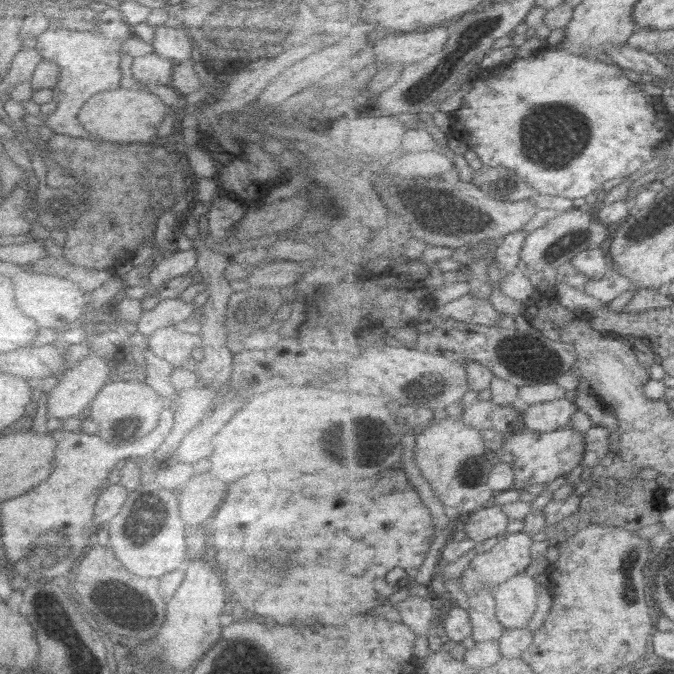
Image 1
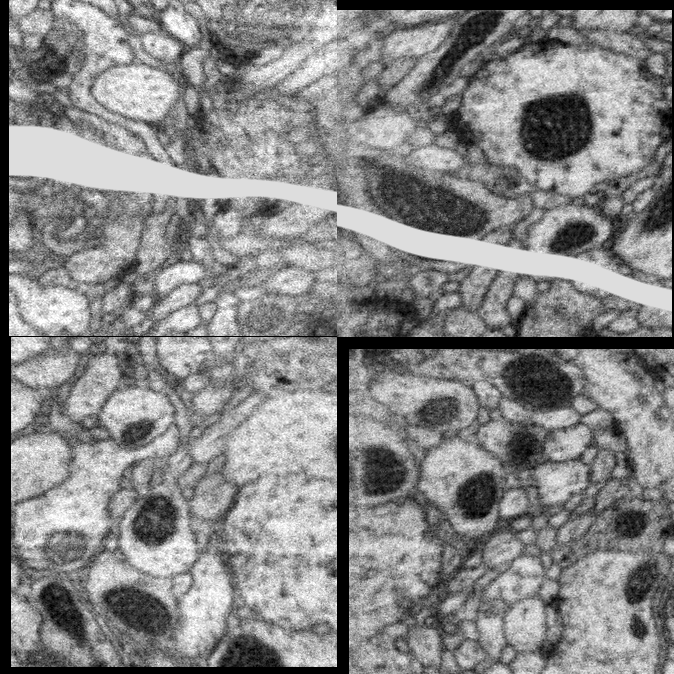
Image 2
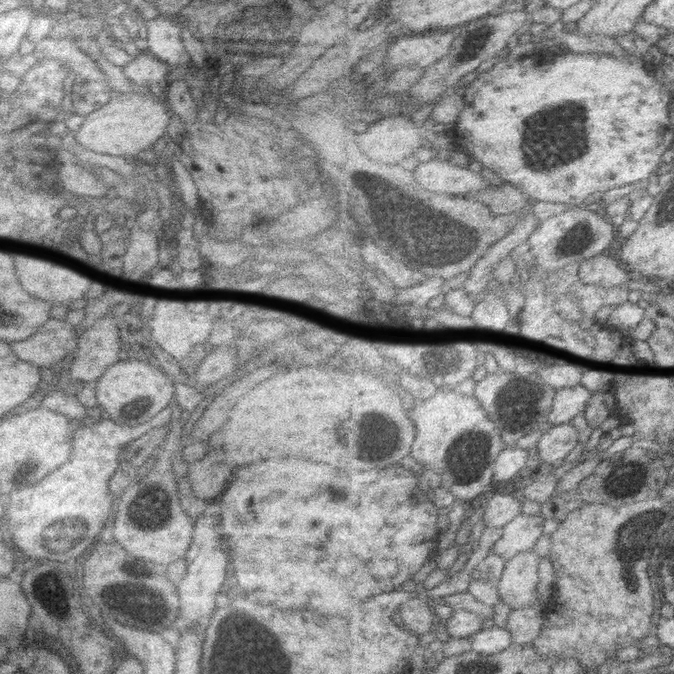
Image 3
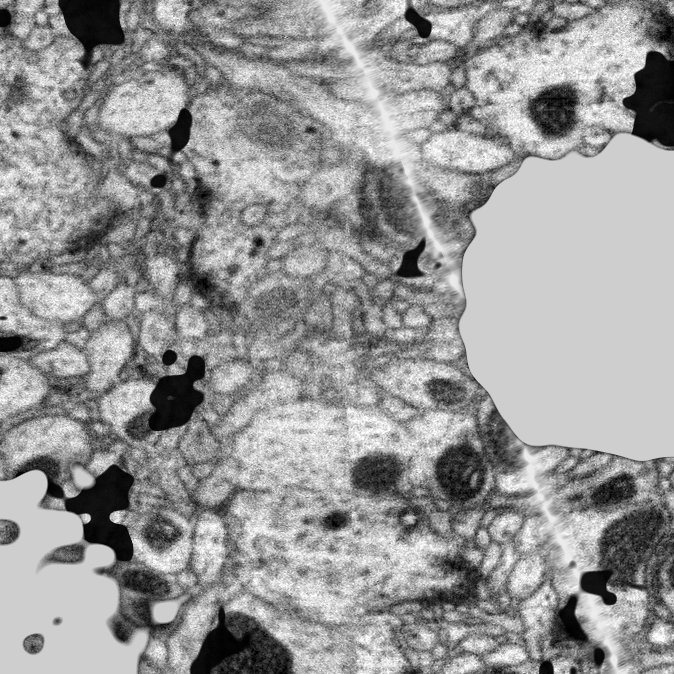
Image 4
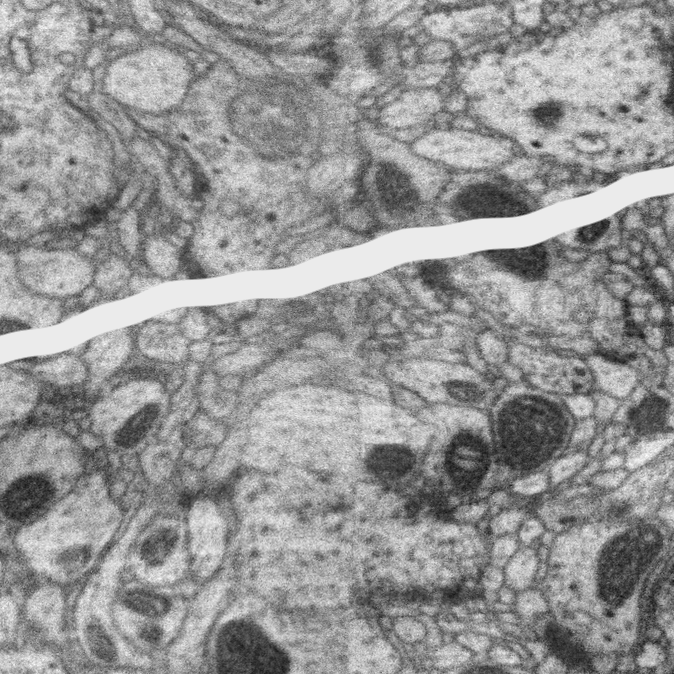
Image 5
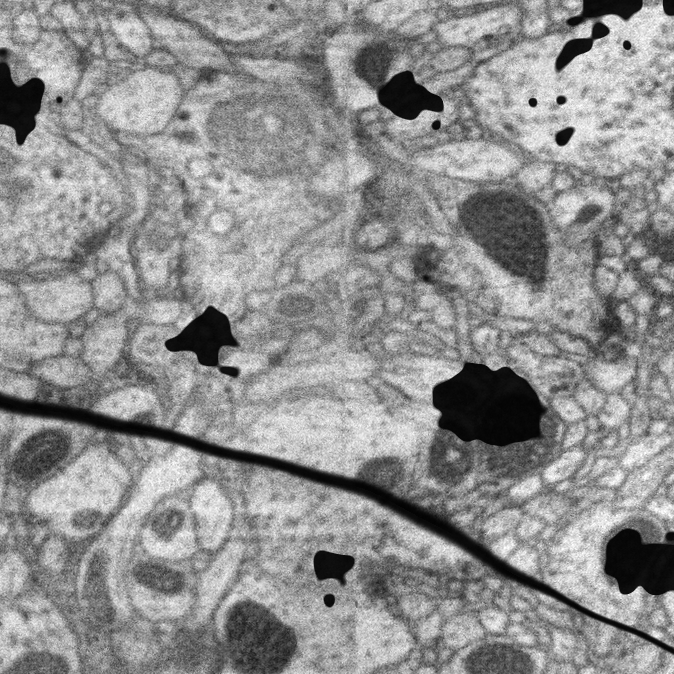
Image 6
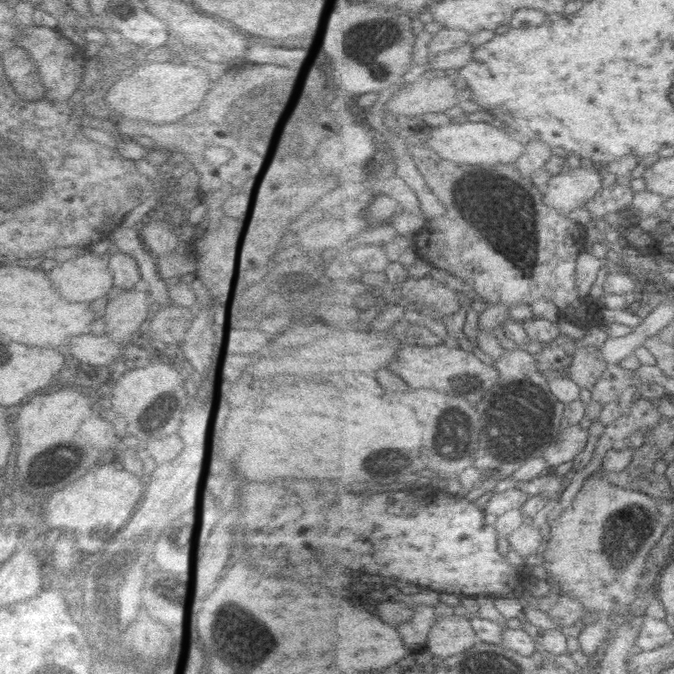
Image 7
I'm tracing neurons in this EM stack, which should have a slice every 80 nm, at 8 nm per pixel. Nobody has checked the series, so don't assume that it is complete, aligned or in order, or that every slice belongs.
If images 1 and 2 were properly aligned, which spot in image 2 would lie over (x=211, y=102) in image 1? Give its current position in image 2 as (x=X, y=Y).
(x=221, y=94)

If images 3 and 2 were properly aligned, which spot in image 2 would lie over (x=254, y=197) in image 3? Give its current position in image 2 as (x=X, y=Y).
(x=267, y=173)

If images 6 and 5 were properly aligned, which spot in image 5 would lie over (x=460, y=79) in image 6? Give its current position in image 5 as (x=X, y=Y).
(x=457, y=69)

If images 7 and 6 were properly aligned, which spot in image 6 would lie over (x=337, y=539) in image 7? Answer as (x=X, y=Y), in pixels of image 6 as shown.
(x=354, y=527)

